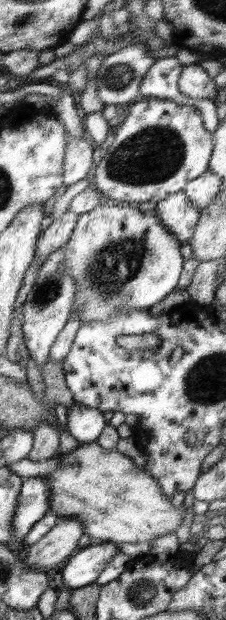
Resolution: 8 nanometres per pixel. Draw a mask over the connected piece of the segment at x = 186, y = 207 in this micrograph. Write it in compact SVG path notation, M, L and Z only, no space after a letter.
M183 191L156 202L154 210L167 230L182 244L190 243L201 211Z

